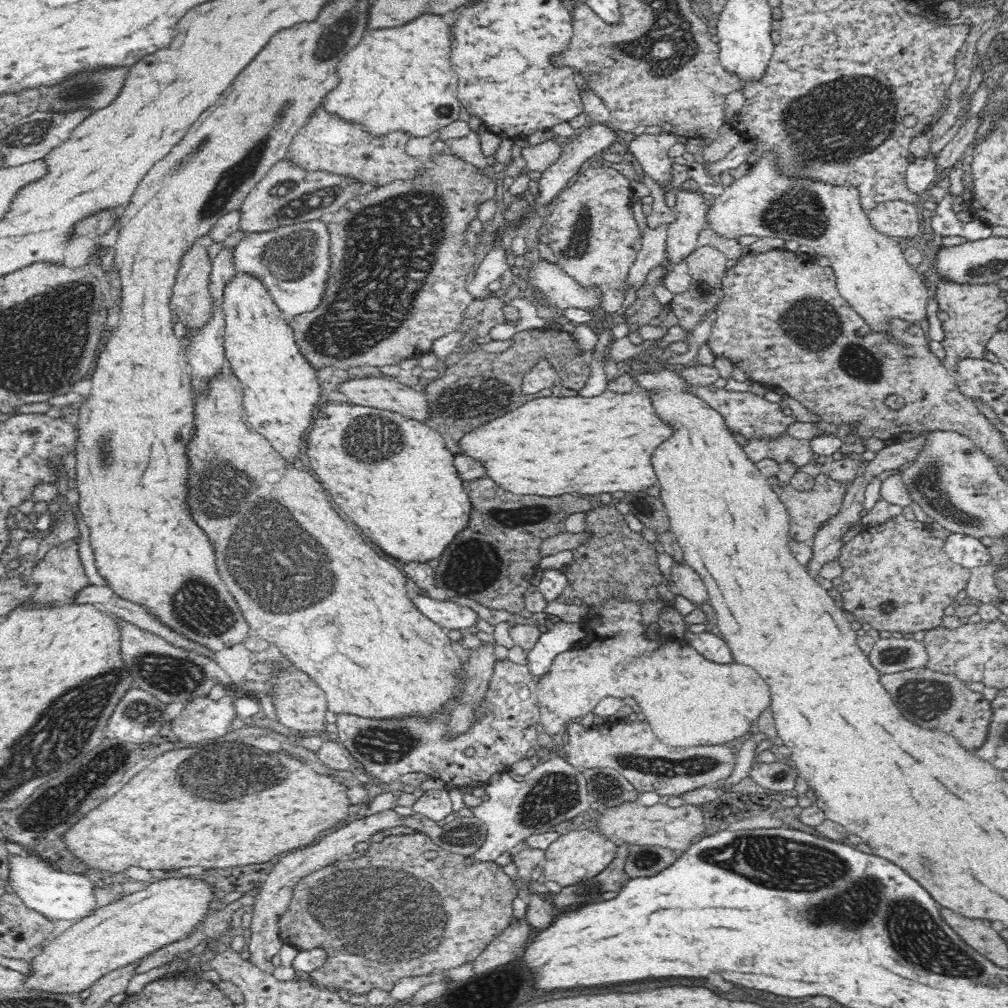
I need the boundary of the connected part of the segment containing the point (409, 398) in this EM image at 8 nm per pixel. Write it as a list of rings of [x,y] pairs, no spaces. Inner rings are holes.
[[[366,376],[338,383],[335,391],[346,396],[351,404],[391,410],[419,421],[428,418],[428,405],[422,392],[388,377]]]

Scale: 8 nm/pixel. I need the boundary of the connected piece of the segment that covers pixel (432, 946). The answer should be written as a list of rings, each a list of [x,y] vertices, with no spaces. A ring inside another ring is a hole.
[[[418,831],[406,835],[380,837],[373,840],[366,852],[366,868],[358,868],[358,864],[350,864],[350,868],[346,868],[346,864],[337,862],[300,880],[292,890],[292,900],[288,902],[288,908],[279,915],[279,935],[283,944],[291,944],[299,948],[300,951],[316,947],[328,950],[327,961],[320,968],[311,972],[310,979],[315,984],[323,984],[330,990],[336,991],[345,988],[352,994],[368,994],[372,988],[382,988],[382,990],[388,992],[392,990],[394,980],[398,980],[398,978],[437,972],[446,973],[450,967],[460,966],[468,960],[473,961],[486,948],[487,944],[490,944],[490,940],[498,932],[502,932],[513,922],[512,919],[515,917],[512,915],[512,900],[516,898],[516,894],[517,889],[514,880],[504,874],[502,867],[495,862],[488,861],[488,864],[486,862],[470,863],[468,857],[438,847],[432,843],[432,840],[426,834],[418,833]],[[428,850],[436,850],[438,857],[434,860],[424,858],[424,852],[428,852]]]

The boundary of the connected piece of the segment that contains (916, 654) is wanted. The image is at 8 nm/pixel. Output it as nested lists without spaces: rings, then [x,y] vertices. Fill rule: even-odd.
[[[877,638],[868,656],[881,674],[925,667],[927,664],[924,645],[914,639]]]

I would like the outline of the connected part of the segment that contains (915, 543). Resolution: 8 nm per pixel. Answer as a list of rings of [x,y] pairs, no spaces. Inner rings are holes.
[[[896,515],[889,518],[884,523],[877,524],[876,526],[864,525],[862,529],[854,534],[852,538],[846,540],[841,548],[840,556],[837,558],[838,564],[840,564],[842,572],[836,578],[832,578],[833,588],[844,596],[843,610],[850,612],[854,615],[855,619],[860,623],[872,624],[872,629],[876,631],[888,631],[890,633],[898,632],[901,634],[916,633],[918,631],[928,631],[935,627],[943,625],[943,619],[945,614],[944,610],[953,604],[953,599],[961,591],[963,592],[967,588],[968,579],[970,578],[970,569],[964,568],[959,564],[953,563],[947,552],[945,551],[945,542],[940,538],[934,536],[934,526],[932,524],[923,523],[917,520],[908,520],[903,515]]]

